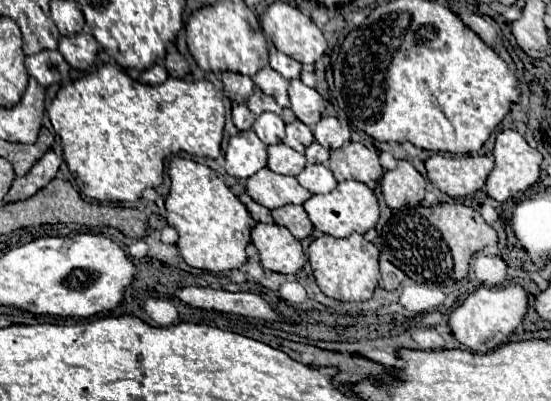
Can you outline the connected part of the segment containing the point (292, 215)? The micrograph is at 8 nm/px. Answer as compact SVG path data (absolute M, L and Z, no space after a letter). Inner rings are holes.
M285 204L281 208L275 208L271 214L273 214L273 220L279 226L285 226L297 240L307 238L311 234L311 230L313 230L313 224L307 218L307 212L305 212L303 206Z

